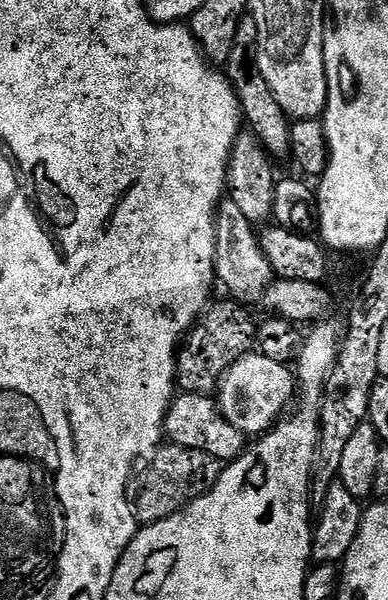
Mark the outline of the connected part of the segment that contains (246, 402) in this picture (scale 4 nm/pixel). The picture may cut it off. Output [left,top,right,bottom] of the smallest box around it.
[218,352,298,436]

